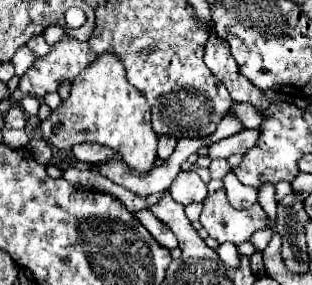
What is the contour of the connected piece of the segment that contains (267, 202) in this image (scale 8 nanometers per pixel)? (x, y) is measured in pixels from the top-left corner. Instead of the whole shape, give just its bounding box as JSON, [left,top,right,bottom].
[257,184,278,229]

